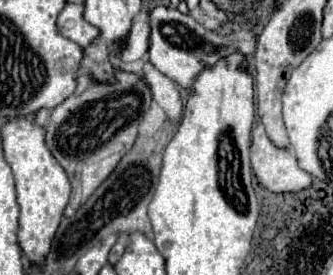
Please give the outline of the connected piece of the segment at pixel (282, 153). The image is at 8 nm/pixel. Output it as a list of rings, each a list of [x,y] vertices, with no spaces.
[[[261,123],[253,129],[251,165],[259,183],[273,193],[295,193],[313,183],[313,177],[297,165],[295,153],[275,147]]]

